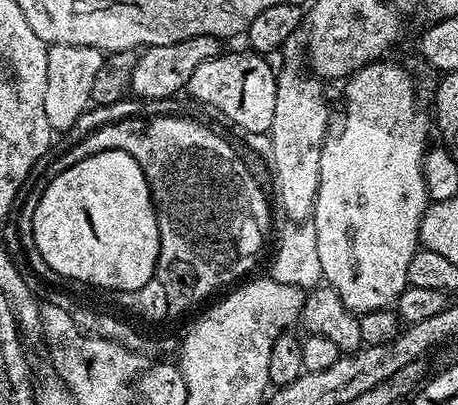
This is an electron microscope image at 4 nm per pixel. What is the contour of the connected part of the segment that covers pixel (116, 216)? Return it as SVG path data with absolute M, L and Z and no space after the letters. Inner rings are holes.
M106 151L85 157L52 179L52 183L37 204L33 214L33 237L46 264L64 280L76 279L91 287L104 287L107 291L137 293L155 278L159 256L159 230L155 207L151 204L150 187L141 165L124 151Z

